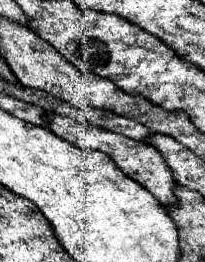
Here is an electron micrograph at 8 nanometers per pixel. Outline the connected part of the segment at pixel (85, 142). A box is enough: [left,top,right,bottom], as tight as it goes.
[48,115,176,207]

